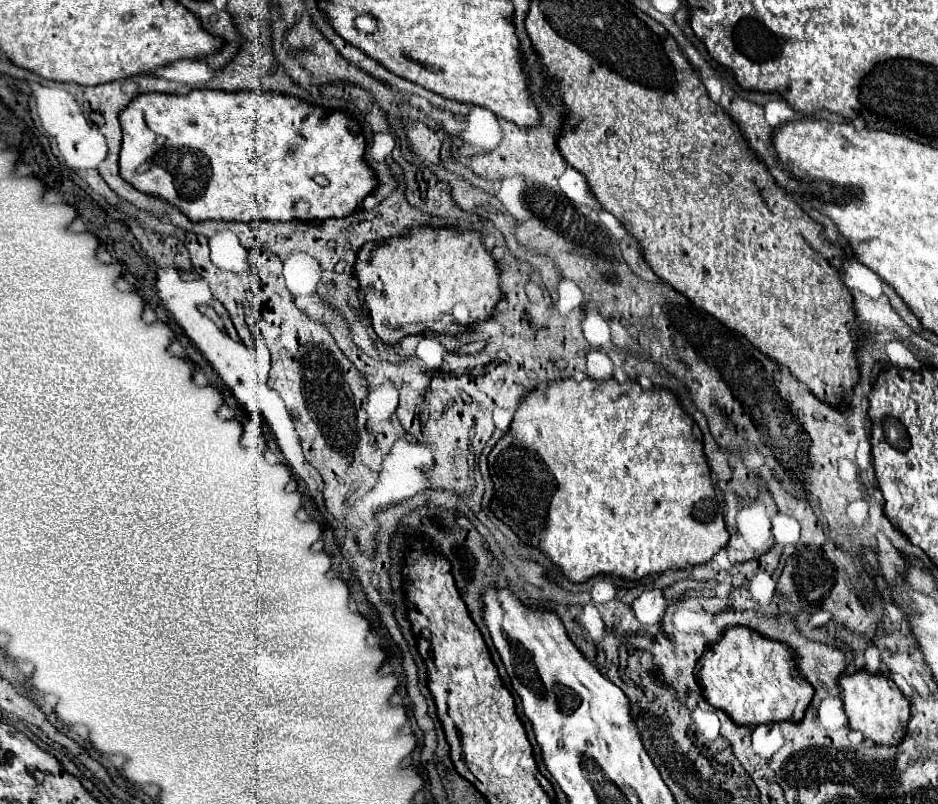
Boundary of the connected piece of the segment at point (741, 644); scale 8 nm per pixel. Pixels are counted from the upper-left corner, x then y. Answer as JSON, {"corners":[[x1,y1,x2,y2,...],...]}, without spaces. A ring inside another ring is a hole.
{"corners":[[747,627,727,629,723,637,703,653,703,657,699,659,697,681,703,689,703,699,711,703,715,709,725,711,733,719,733,723,743,727,757,727,781,721,801,723,805,709,813,699,813,687,797,675,797,669,793,665,793,651,787,649,783,643,765,639,763,635]]}

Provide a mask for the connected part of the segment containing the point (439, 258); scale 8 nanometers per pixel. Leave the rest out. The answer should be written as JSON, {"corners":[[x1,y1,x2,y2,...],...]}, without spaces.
{"corners":[[429,229,411,231,407,239,387,239,383,243,373,243,371,249,361,249,355,261,355,277,359,289,363,291,365,307,369,309,375,333,383,343,395,345,403,337,421,333,445,333,457,335,467,325,485,321,491,317,501,291,499,273,493,255,483,247,479,233,455,233,449,229]]}

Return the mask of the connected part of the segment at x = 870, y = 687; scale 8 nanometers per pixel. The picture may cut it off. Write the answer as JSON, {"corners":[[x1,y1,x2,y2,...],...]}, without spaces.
{"corners":[[857,671,853,675,841,675,837,685,841,689,845,713,849,717,849,729,861,731,865,739,883,747,895,747,903,741,909,723,909,701,889,677,881,673,871,675,865,671]]}

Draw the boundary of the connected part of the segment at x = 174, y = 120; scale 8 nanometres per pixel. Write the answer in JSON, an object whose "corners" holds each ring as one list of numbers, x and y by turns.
{"corners":[[195,89,193,93,181,97,181,95,163,95,163,93,147,93,147,95,139,95,135,97,121,113,119,113,119,121,123,125,123,143,121,143,121,151,119,151,119,173,121,177,133,185,137,191,163,199,171,205,175,205,183,215,187,215,193,223,201,223,201,221,237,221,237,223,251,223,251,221,281,221,281,223,291,223,297,221,297,211,295,211,295,203,297,201,305,201,307,213,305,213,305,221,325,221,331,217,347,217,351,215,357,205,373,191,373,187,377,185,377,179,371,171,371,167,365,163,363,159,363,151,365,151,365,137,359,133,351,133,349,127,349,117,343,113,331,113,321,117,313,117,313,107,299,101,299,99,291,99,287,95,267,95,261,91,239,91,239,93,227,93,227,91,211,91,211,89]]}

